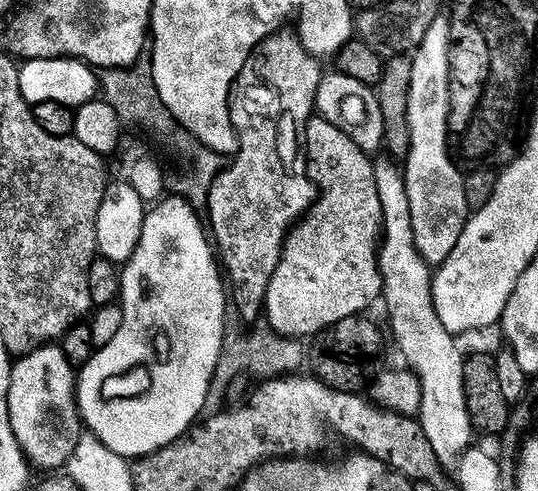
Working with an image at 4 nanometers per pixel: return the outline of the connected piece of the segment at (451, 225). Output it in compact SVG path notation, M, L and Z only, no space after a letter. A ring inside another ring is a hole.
M439 16L427 28L423 40L412 51L411 57L411 92L407 96L407 124L411 128L411 144L409 154L403 160L403 173L407 200L415 214L411 214L411 232L415 236L415 248L419 256L428 262L430 267L436 268L455 248L455 240L459 240L459 232L463 232L465 220L470 208L465 203L465 180L462 171L457 171L455 163L449 159L451 154L451 135L449 132L449 19Z

